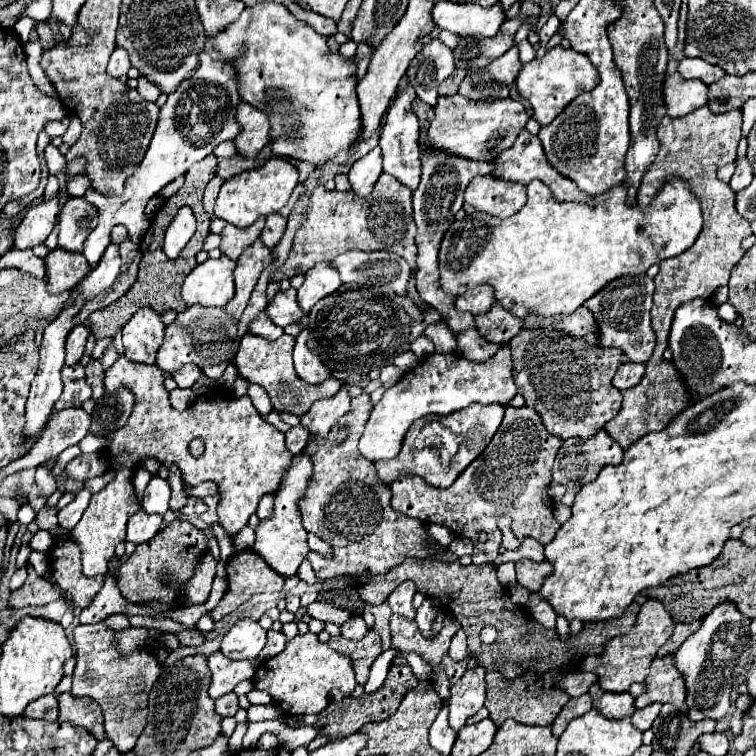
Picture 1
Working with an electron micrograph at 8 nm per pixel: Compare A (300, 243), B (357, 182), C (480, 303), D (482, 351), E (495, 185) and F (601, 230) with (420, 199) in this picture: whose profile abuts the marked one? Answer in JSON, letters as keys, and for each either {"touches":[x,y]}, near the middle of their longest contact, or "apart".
{"A":{"touches":[415,233]},"B":"apart","C":{"touches":[462,310]},"D":{"touches":[465,330]},"E":{"touches":[468,182]},"F":{"touches":[438,264]}}

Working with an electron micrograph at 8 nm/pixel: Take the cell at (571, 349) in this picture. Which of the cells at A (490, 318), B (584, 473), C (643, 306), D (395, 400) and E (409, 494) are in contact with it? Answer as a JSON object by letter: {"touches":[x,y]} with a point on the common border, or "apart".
{"A":{"touches":[515,335]},"B":{"touches":[584,438]},"C":{"touches":[613,346]},"D":{"touches":[512,368]},"E":{"touches":[543,423]}}

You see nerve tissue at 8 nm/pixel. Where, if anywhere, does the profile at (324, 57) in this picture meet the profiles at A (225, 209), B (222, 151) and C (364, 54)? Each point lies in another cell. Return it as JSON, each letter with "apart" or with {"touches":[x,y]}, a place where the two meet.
{"A":{"touches":[280,156]},"B":"apart","C":{"touches":[355,71]}}

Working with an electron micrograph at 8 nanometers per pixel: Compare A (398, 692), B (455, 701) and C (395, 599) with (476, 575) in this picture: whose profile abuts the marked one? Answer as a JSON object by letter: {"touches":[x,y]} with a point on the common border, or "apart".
{"A":"apart","B":{"touches":[485,683]},"C":{"touches":[399,584]}}

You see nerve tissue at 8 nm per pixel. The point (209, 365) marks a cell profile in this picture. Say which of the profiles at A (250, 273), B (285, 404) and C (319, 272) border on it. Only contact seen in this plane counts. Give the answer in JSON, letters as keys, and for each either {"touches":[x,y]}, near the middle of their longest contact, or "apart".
{"A":{"touches":[228,316]},"B":{"touches":[237,351]},"C":"apart"}

